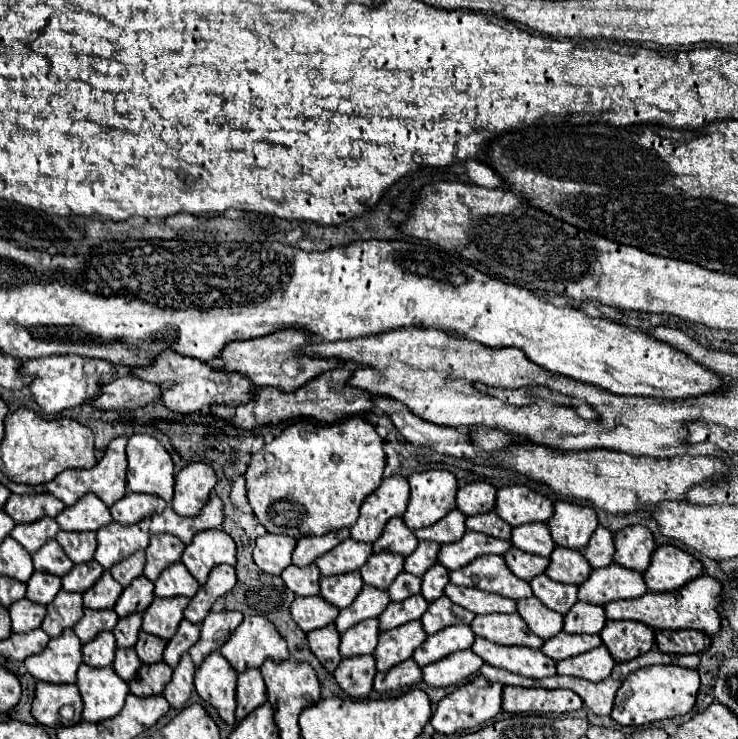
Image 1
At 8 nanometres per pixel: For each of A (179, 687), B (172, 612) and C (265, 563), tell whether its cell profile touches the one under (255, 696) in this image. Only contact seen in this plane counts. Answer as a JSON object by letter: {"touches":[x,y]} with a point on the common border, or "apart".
{"A":"apart","B":"apart","C":"apart"}

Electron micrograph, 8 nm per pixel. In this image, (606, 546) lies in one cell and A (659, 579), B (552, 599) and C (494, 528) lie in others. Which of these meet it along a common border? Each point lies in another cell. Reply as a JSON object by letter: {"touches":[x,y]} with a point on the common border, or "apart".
{"A":"apart","B":"apart","C":"apart"}

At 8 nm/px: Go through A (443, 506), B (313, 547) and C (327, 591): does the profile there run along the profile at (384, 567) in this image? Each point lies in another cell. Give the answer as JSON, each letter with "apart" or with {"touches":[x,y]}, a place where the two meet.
{"A":"apart","B":"apart","C":{"touches":[361,577]}}

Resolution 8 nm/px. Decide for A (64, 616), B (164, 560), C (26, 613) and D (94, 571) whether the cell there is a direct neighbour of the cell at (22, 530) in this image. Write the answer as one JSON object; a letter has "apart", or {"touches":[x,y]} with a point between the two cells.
{"A":"apart","B":"apart","C":"apart","D":"apart"}

